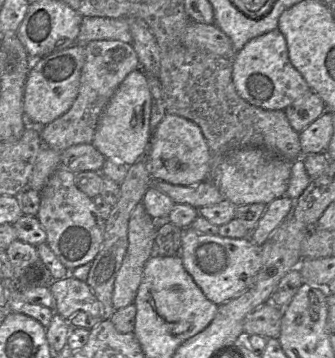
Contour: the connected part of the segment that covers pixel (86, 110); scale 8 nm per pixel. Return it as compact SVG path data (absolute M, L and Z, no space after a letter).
M119 40L91 41L84 46L84 64L81 69L78 95L63 115L39 131L44 145L58 153L79 144L91 144L98 121L111 97L125 77L140 68L138 56L129 43Z

